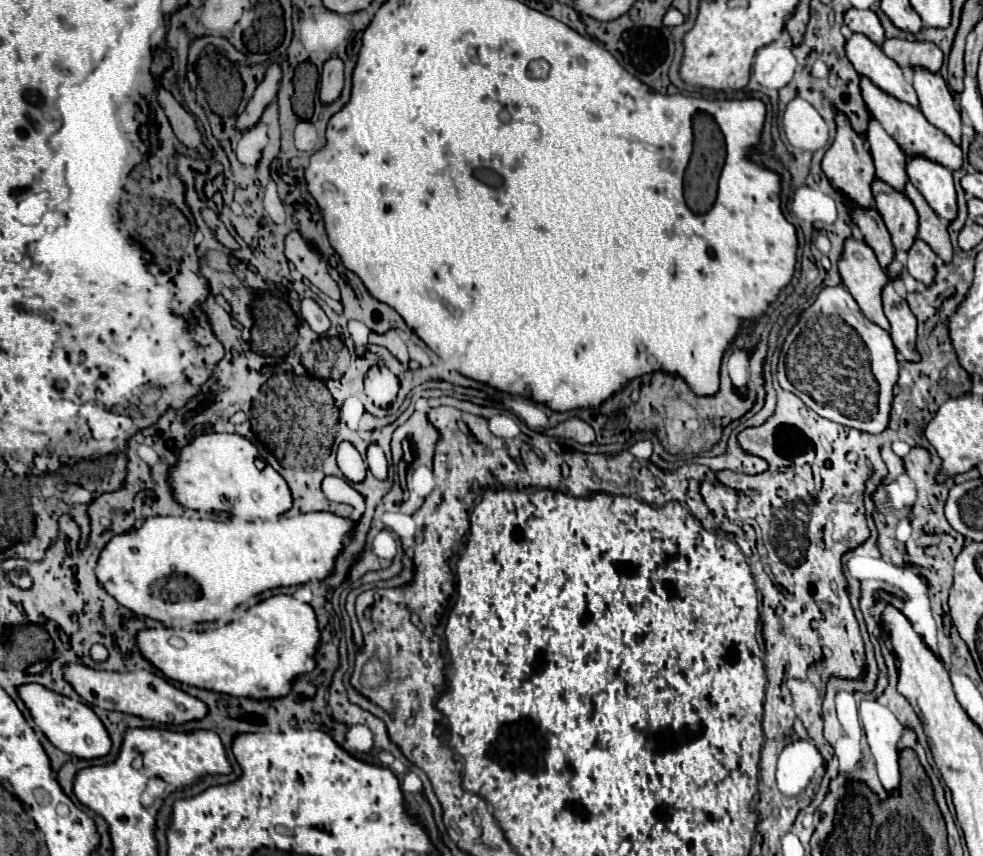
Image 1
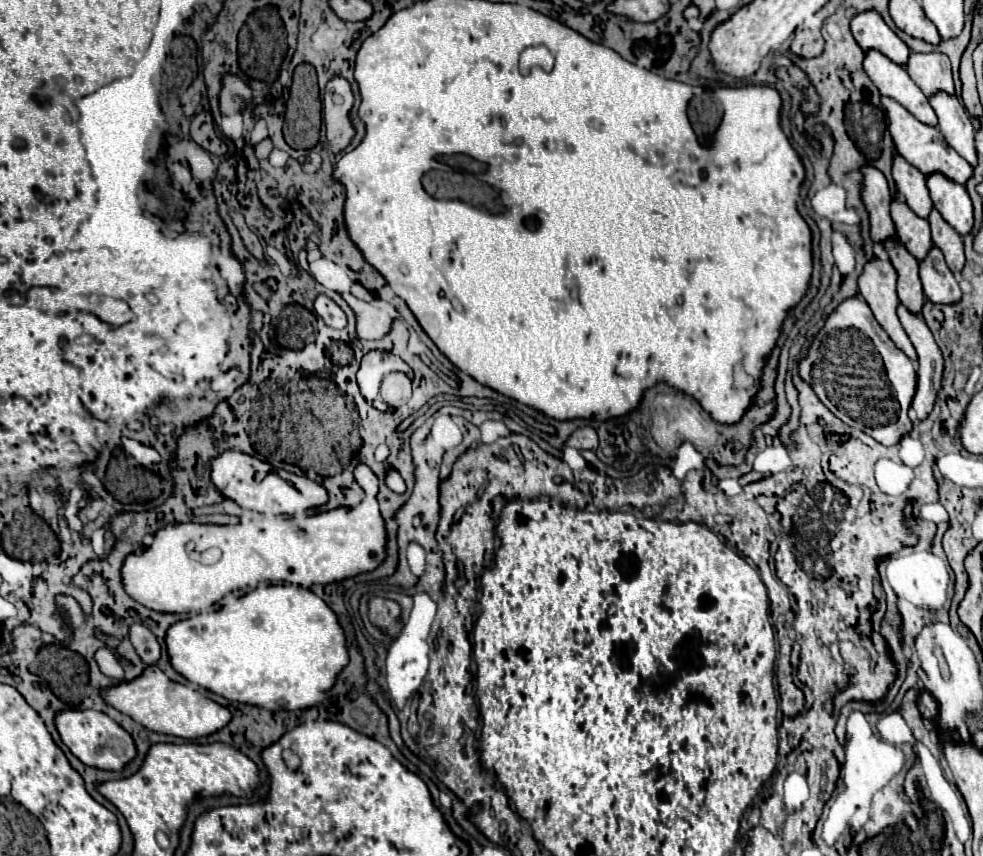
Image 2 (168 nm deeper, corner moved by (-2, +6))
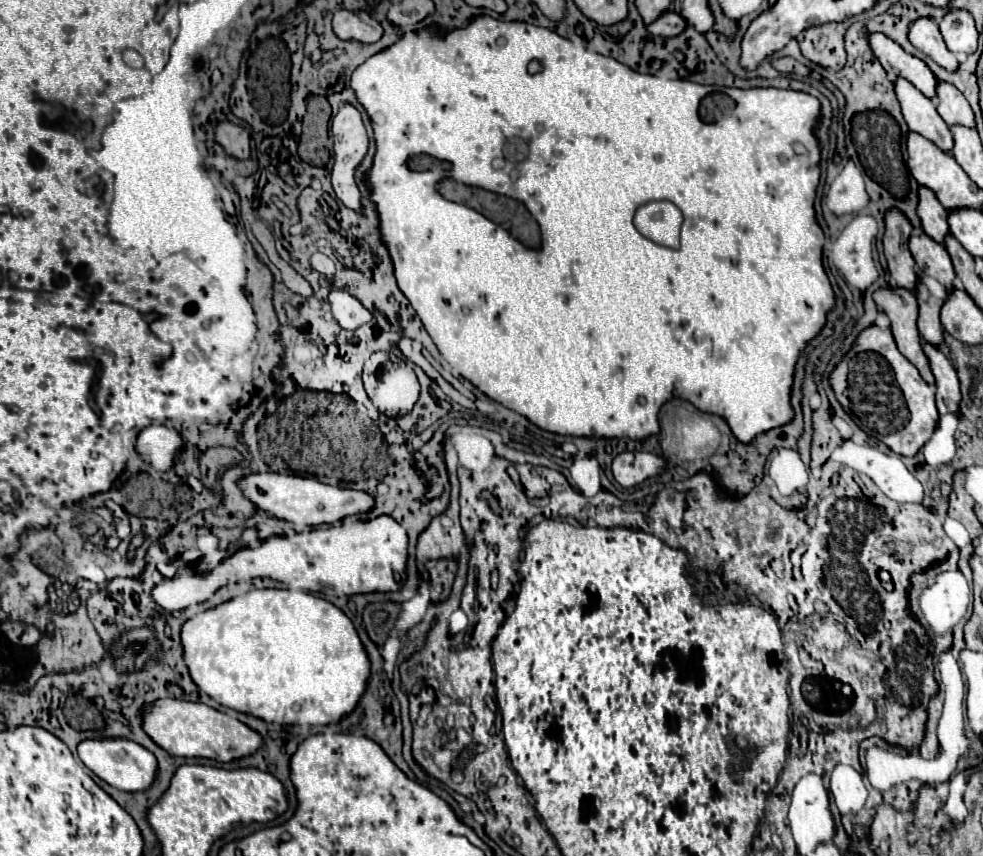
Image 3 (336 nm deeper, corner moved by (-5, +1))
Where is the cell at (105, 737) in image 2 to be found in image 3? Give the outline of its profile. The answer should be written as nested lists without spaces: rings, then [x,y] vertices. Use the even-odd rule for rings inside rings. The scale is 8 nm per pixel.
[[[105,737],[105,739],[85,739],[77,745],[79,759],[89,767],[99,779],[121,791],[143,791],[157,775],[157,759],[151,751],[127,737]]]

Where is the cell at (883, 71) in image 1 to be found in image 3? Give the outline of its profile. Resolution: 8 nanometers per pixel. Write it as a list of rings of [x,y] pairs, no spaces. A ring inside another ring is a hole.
[[[905,77],[895,79],[895,95],[909,129],[921,133],[943,151],[951,151],[953,135],[949,131],[949,125],[945,125],[945,121],[937,113],[933,101],[919,89],[913,89],[913,85],[905,81]]]

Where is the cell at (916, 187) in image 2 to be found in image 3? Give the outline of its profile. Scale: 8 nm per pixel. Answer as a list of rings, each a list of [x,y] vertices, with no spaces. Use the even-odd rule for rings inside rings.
[[[919,187],[919,189],[917,189],[917,197],[919,197],[917,215],[919,215],[919,219],[921,219],[923,231],[925,231],[931,239],[943,243],[943,237],[945,237],[947,231],[949,231],[945,207],[937,201],[937,197],[935,197],[935,193],[933,193],[931,189]]]

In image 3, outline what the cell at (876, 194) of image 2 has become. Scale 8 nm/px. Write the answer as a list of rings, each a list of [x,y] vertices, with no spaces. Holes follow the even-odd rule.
[[[891,207],[885,213],[885,235],[883,235],[883,247],[885,247],[885,257],[887,257],[887,267],[891,277],[899,287],[905,287],[909,291],[915,289],[915,261],[909,253],[907,241],[911,235],[913,227],[907,221],[907,217],[897,209]]]

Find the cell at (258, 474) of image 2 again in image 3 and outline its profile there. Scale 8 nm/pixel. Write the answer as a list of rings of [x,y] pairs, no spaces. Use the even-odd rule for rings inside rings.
[[[249,473],[249,477],[241,477],[237,481],[241,485],[241,493],[257,505],[259,511],[267,513],[269,517],[283,519],[295,525],[331,525],[341,521],[343,517],[365,513],[373,507],[373,499],[363,491],[351,491],[341,487],[325,485],[317,479],[297,477],[297,475],[281,475],[281,473]]]

